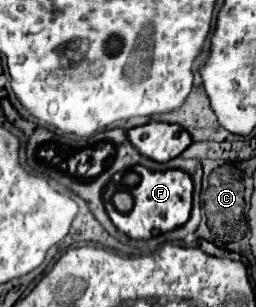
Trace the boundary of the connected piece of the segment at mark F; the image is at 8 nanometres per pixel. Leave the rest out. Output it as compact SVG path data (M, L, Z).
M143 168L141 170L141 182L137 188L131 190L131 196L135 200L135 206L129 214L118 212L111 201L105 201L104 206L108 216L121 232L125 232L129 238L151 238L153 230L159 232L169 232L179 226L183 226L189 220L191 214L191 200L193 200L193 180L187 172L183 170L163 170L163 172L153 172Z

